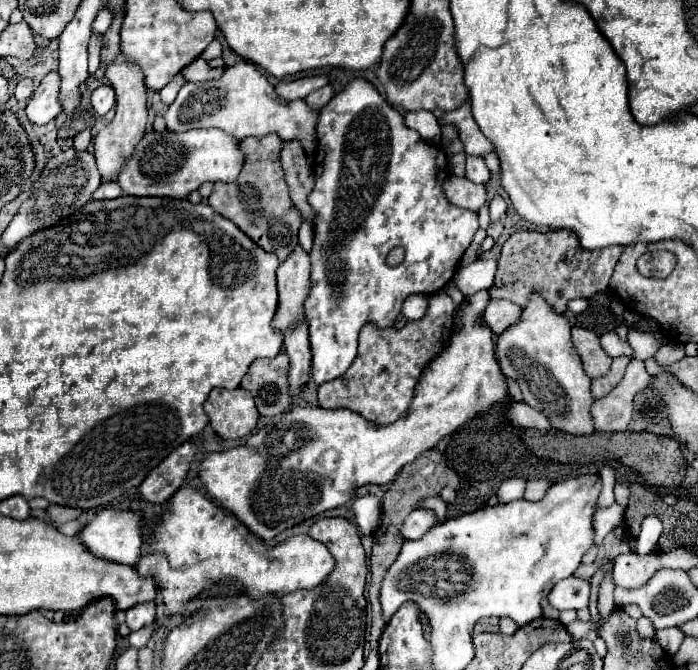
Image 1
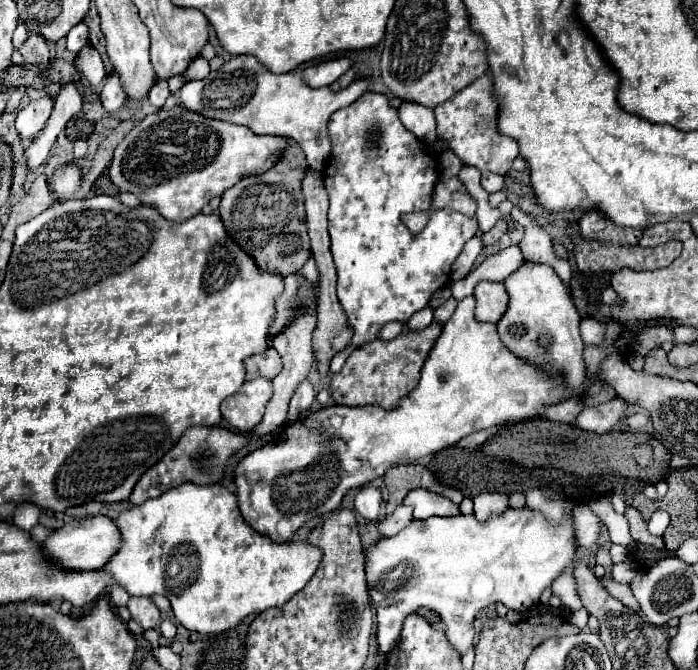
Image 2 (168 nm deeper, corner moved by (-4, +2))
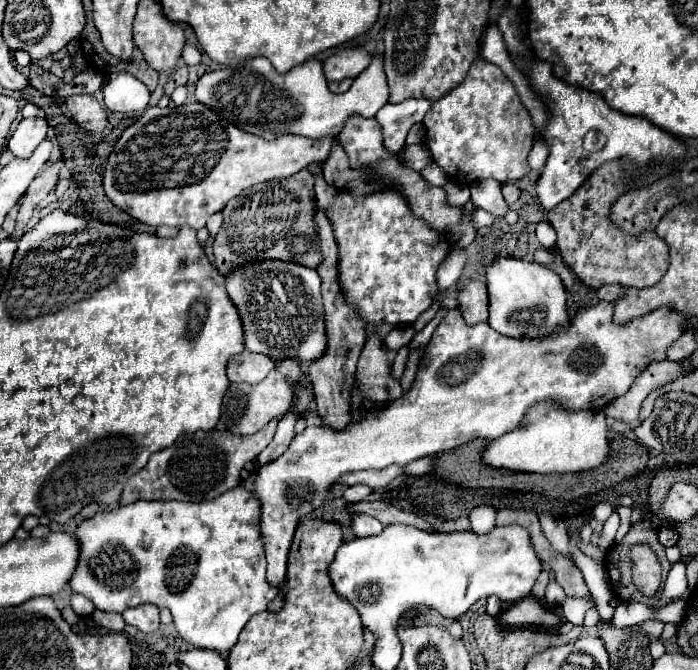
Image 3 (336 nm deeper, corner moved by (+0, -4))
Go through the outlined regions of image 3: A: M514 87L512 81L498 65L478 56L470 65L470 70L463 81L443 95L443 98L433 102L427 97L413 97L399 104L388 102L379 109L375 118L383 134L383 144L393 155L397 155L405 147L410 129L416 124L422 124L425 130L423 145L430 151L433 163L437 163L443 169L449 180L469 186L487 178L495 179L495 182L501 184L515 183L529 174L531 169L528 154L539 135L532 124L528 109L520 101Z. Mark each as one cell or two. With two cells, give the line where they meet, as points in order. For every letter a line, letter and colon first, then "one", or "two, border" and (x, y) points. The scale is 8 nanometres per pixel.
A: two, border (432, 101), (421, 120), (422, 123)

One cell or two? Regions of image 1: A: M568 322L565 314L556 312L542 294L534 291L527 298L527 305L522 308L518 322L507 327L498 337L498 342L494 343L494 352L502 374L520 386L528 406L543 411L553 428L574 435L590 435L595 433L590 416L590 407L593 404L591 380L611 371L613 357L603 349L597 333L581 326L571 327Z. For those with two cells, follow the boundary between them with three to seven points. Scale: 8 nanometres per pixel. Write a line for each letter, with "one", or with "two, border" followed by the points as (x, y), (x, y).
A: two, border (573, 327), (570, 330), (571, 343), (580, 358), (583, 370), (591, 379)

